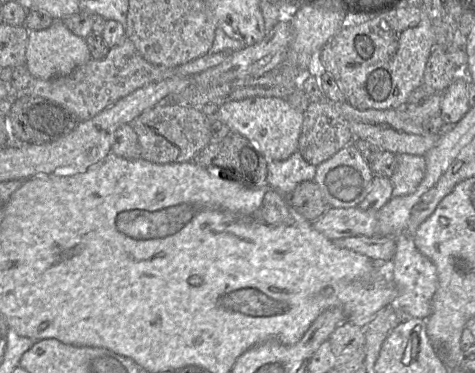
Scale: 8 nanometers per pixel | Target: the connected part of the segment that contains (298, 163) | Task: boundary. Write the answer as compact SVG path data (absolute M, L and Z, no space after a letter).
M299 151L285 160L267 159L267 163L267 184L284 193L291 193L299 183L316 175L317 166L309 164Z

